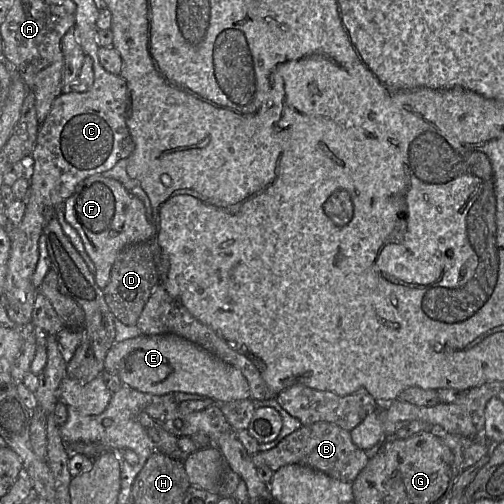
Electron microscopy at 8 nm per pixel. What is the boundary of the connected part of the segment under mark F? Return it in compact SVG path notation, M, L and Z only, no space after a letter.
M100 174L84 179L63 206L66 221L79 234L88 256L95 265L94 278L101 289L108 285L113 264L126 246L150 242L154 237L154 225L147 217L142 201L115 179Z

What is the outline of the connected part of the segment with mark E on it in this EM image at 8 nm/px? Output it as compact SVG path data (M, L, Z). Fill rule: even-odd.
M141 334L115 343L105 356L104 371L118 376L123 385L152 395L188 392L222 402L251 396L249 384L240 370L175 334Z

